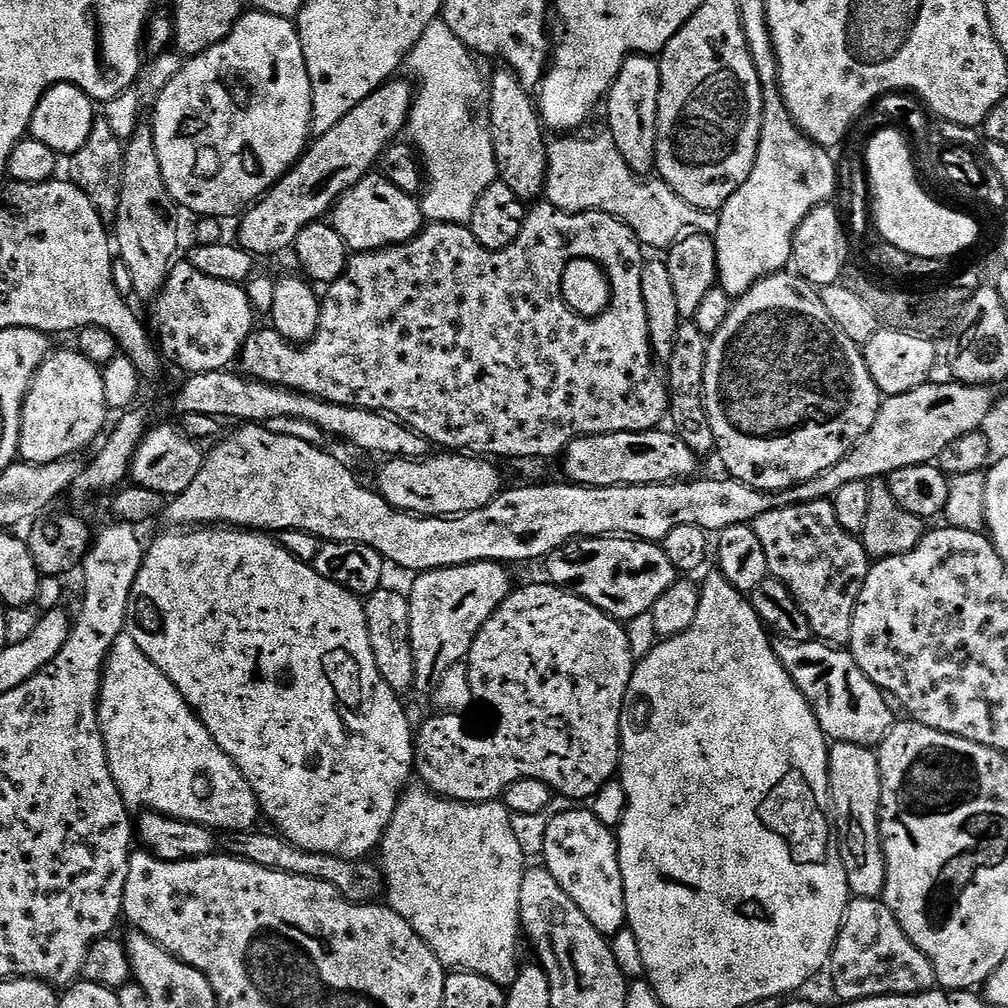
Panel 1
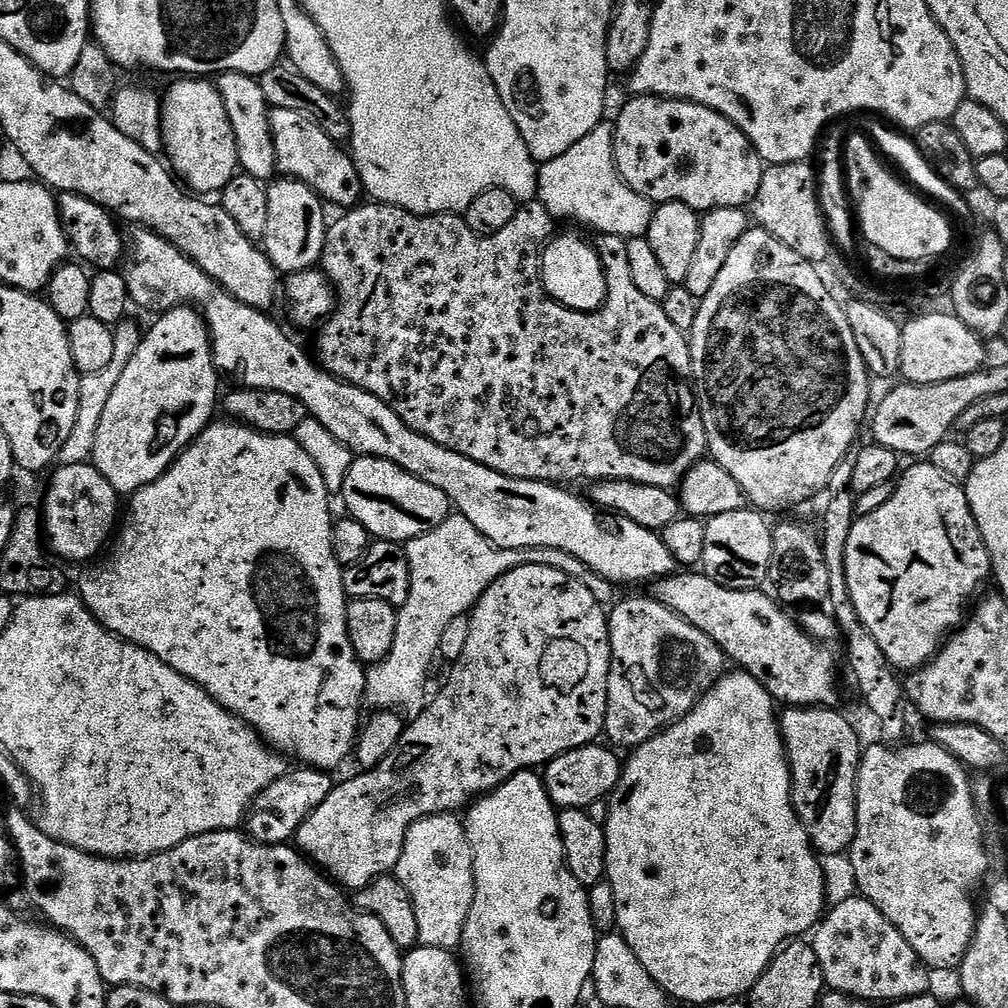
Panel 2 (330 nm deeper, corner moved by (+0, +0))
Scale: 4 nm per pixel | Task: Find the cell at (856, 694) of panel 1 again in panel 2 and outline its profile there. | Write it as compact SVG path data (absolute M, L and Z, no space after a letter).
M699 571L685 572L688 572L685 576L673 574L655 581L650 588L651 599L702 630L702 634L711 638L731 663L732 660L736 663L733 665L752 675L771 694L773 701L797 708L839 705L836 656L828 649L831 647L813 640L801 621L787 616L784 613L787 611L767 591L727 588Z

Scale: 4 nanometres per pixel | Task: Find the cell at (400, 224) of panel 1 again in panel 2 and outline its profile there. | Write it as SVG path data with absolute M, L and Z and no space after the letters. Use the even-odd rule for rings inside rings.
M271 109L270 129L273 131L277 151L277 169L293 180L310 186L320 199L329 205L337 204L340 210L351 210L361 203L361 176L351 155L339 148L337 141L328 135L318 122L298 110ZM332 203L332 204L331 204Z

